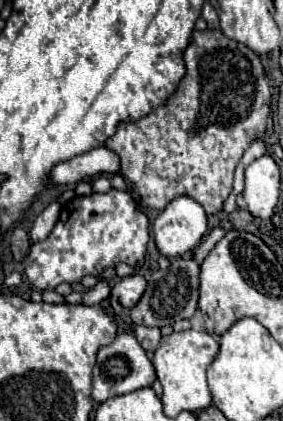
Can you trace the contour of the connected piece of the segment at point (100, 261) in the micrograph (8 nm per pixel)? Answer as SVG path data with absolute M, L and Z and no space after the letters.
M110 188L104 194L76 196L62 206L60 218L44 242L34 242L24 258L24 272L38 290L54 290L58 284L80 284L84 276L98 276L106 268L124 262L136 266L144 262L146 244L150 240L150 222L146 214L136 210L136 202L128 190Z

